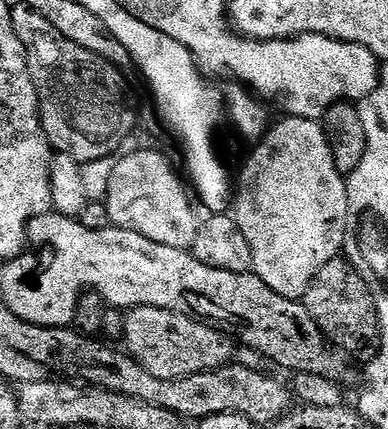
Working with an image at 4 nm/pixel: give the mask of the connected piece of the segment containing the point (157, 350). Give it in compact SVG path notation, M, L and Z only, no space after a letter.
M133 307L125 315L128 315L124 319L127 354L154 373L154 377L177 379L199 371L213 371L233 358L234 347L227 335L185 315L157 307Z

